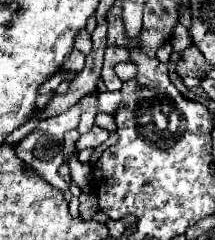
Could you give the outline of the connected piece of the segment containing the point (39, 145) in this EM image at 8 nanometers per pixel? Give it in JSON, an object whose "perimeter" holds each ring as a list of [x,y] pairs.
{"perimeter":[[[80,100],[76,104],[72,104],[68,110],[56,114],[56,116],[50,116],[46,120],[42,120],[22,142],[18,142],[16,146],[16,154],[20,160],[24,160],[26,164],[30,164],[36,172],[40,172],[40,176],[44,176],[44,180],[48,180],[54,188],[66,192],[68,190],[68,184],[60,178],[58,174],[58,168],[60,164],[64,162],[64,156],[62,156],[62,142],[64,142],[64,134],[72,128],[78,126],[78,120],[80,120]]]}

